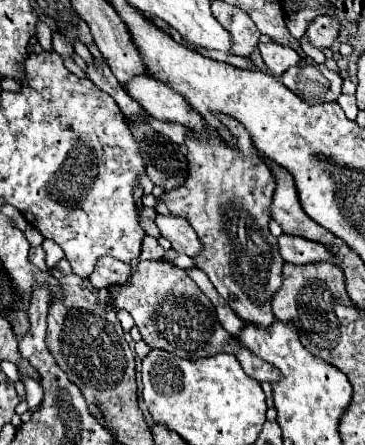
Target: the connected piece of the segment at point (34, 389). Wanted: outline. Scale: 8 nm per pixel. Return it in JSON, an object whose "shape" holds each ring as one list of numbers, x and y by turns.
{"shape":[[19,371,19,379,23,381,23,385,27,389,27,395,25,395,27,405,39,405,43,399,43,389,41,389,39,381,35,381,33,377,29,377,27,373,21,373,21,371]]}

